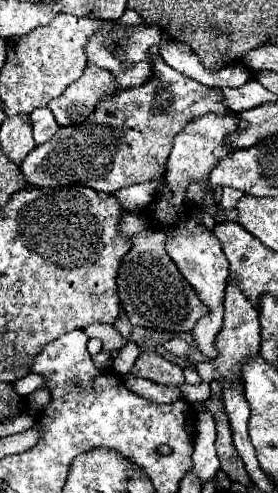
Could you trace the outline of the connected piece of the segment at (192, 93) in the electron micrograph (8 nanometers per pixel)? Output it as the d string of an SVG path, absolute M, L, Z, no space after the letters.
M162 32L160 42L150 49L152 76L148 82L118 90L114 98L102 100L86 122L72 128L60 128L54 138L36 146L18 166L24 180L36 188L84 184L98 192L112 194L120 188L164 176L174 136L188 122L204 114L222 116L230 112L222 90L190 80L164 64L158 51L168 42L171 42L170 36Z

